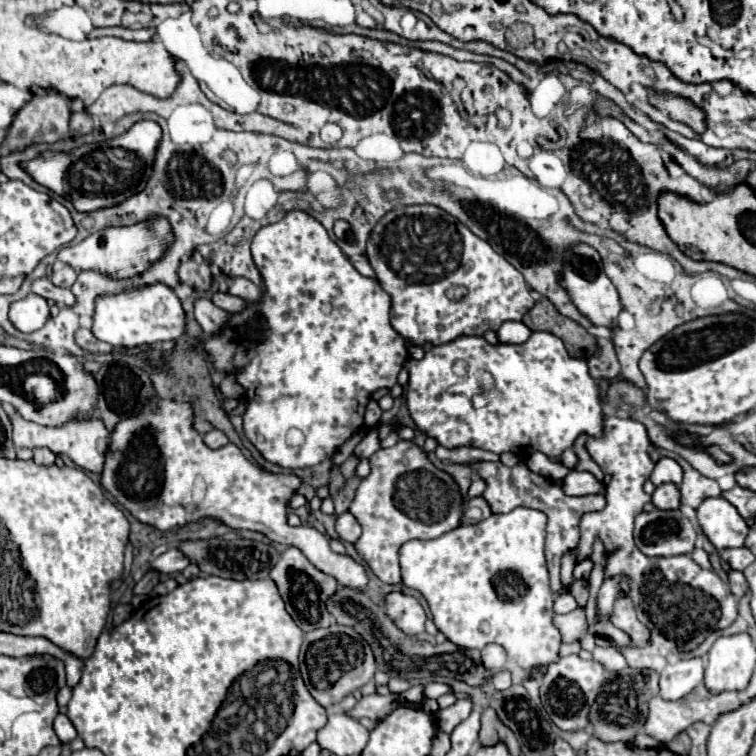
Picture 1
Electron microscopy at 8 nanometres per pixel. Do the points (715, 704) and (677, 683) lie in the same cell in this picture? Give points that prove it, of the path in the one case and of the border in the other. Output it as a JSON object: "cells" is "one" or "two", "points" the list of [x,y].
{"cells":"two","points":[[659,696],[666,701],[678,701],[678,699],[682,699],[682,697],[686,697],[688,693],[691,693],[698,685],[703,684]]}

